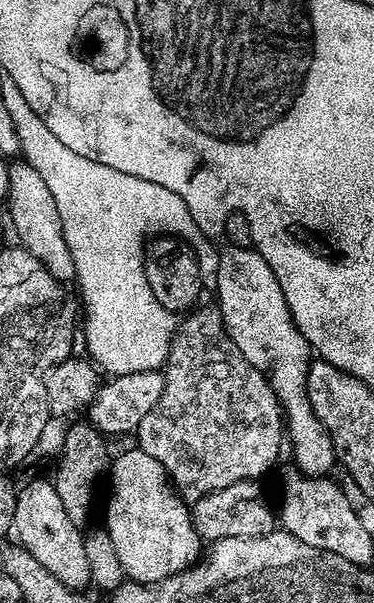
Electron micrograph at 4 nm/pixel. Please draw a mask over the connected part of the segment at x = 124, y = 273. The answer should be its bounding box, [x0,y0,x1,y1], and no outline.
[47,169,211,377]

